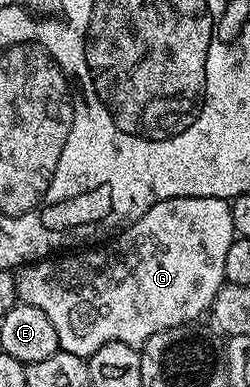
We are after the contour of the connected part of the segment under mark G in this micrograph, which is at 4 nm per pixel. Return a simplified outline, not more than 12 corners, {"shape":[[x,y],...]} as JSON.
{"shape":[[168,198],[29,263],[17,297],[64,353],[208,315],[226,199]]}

